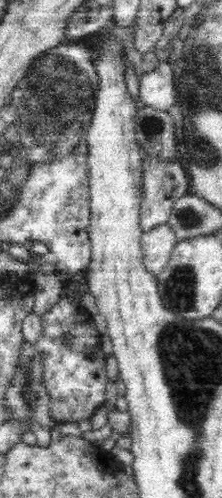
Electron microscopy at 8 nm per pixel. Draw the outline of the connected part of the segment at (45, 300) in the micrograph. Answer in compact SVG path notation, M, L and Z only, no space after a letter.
M55 272L52 275L46 276L38 273L33 279L33 287L35 289L34 300L32 300L31 314L36 318L44 316L55 302L58 302L62 281L65 275Z

